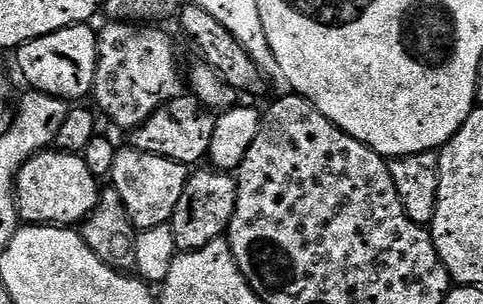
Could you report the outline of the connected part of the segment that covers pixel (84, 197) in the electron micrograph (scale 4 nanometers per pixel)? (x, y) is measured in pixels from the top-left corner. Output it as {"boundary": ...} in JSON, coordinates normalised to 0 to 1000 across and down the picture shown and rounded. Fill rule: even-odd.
{"boundary":[[[104,487],[72,510],[35,569],[35,714],[62,743],[157,747],[201,668],[205,609],[168,507],[137,507]]]}

